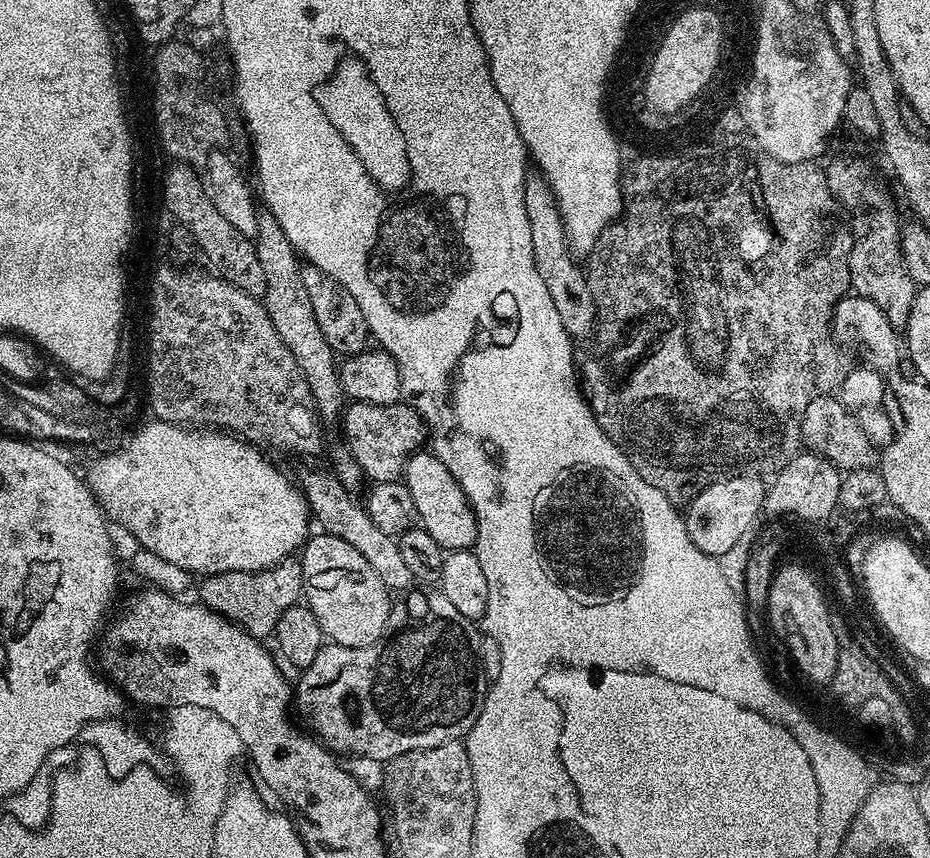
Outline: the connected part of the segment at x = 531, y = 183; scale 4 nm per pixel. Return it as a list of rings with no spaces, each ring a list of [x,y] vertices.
[[[525,179],[524,182],[524,205],[526,214],[530,218],[530,238],[532,239],[532,249],[534,250],[534,262],[542,282],[546,282],[546,291],[550,294],[551,301],[554,302],[554,310],[558,310],[558,318],[564,323],[564,329],[573,338],[593,334],[596,327],[596,307],[591,298],[590,286],[585,269],[575,264],[573,253],[568,247],[568,239],[564,233],[564,223],[560,217],[560,205],[552,197],[551,188],[547,187],[543,179]]]

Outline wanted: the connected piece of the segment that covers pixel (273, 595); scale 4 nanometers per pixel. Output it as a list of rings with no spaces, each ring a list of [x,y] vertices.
[[[296,558],[257,572],[213,572],[201,580],[204,581],[200,584],[199,603],[257,638],[271,637],[275,633],[282,614],[295,606],[304,590],[304,571]]]

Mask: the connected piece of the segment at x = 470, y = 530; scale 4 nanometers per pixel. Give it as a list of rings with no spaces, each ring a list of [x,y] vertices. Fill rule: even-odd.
[[[428,450],[414,453],[408,460],[406,483],[410,494],[414,494],[419,527],[425,528],[438,546],[446,550],[468,550],[475,545],[478,526],[474,510],[454,474],[442,466],[435,454]]]

